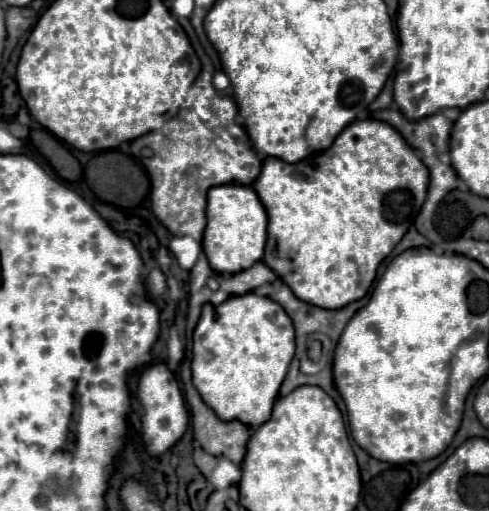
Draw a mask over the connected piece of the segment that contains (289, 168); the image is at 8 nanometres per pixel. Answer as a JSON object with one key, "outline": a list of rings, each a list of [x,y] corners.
{"outline":[[[365,119],[365,121],[355,121],[355,123],[347,125],[337,135],[337,139],[333,141],[333,145],[329,149],[325,149],[305,161],[289,165],[277,157],[267,157],[257,181],[253,183],[253,189],[257,191],[257,195],[261,197],[261,203],[265,205],[265,209],[269,213],[269,237],[267,237],[263,261],[293,289],[293,293],[297,293],[297,297],[301,297],[301,301],[309,301],[311,305],[317,305],[323,309],[345,307],[345,305],[361,299],[369,291],[383,259],[391,255],[393,247],[401,241],[401,237],[407,233],[407,229],[415,223],[415,217],[427,195],[427,185],[429,185],[429,169],[425,167],[425,163],[415,155],[415,151],[407,145],[407,141],[389,123],[377,121],[377,119]]]}

